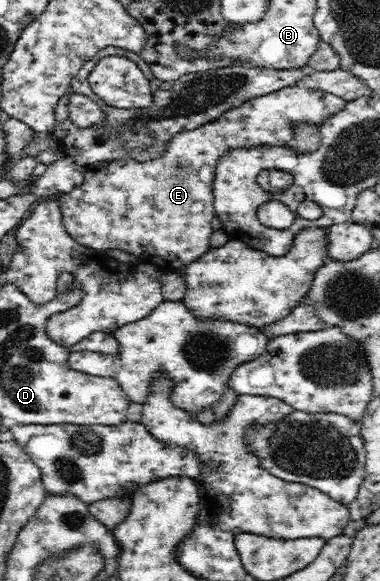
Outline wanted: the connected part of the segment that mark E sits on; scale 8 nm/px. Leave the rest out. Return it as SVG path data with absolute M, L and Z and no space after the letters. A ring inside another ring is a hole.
M296 84L295 86L284 87L275 90L267 95L249 99L245 103L241 104L239 107L233 108L228 112L225 112L221 117L217 118L211 123L205 124L204 126L197 127L193 131L184 130L177 136L171 139L169 147L165 153L161 154L159 157L154 157L152 160L147 160L144 162L139 162L135 159L125 158L120 160L103 160L94 164L88 164L85 166L85 175L83 175L83 183L79 187L74 187L69 193L59 193L53 198L59 202L59 207L61 208L61 214L63 214L63 226L67 233L85 247L97 251L105 251L109 249L120 249L121 251L135 255L138 259L142 261L150 261L151 264L155 264L161 272L177 272L181 266L190 264L197 258L200 258L206 251L209 251L211 241L211 233L213 233L213 227L211 226L211 221L215 217L215 210L213 210L213 179L215 179L215 167L221 157L227 153L229 150L239 150L242 148L253 148L261 145L267 146L283 146L286 147L294 141L294 129L299 125L299 123L308 123L309 125L318 125L325 121L325 117L333 117L335 113L341 111L345 107L346 101L332 93L327 93L326 91L321 91L318 89L309 89L303 85Z

